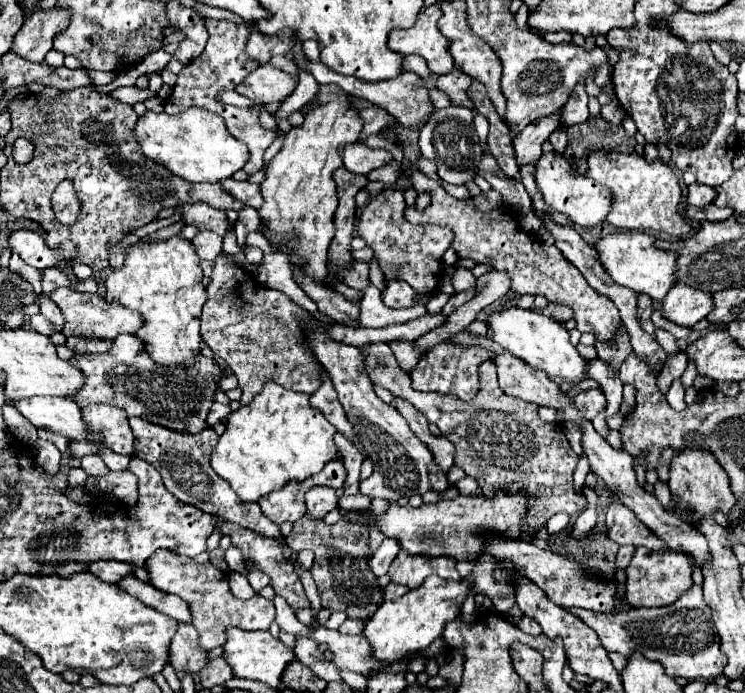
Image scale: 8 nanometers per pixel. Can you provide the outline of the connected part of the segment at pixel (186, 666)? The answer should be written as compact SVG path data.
M180 624L170 644L170 664L174 670L198 674L208 662L208 652L198 644L198 630L192 624Z

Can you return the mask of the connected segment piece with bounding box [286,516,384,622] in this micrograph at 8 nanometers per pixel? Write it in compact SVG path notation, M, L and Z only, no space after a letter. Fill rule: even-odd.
M302 516L298 522L294 522L294 530L290 532L290 536L286 536L286 544L296 552L308 548L316 554L310 572L322 594L324 608L344 612L352 620L368 622L378 610L378 606L384 602L378 576L366 564L370 558L366 524L354 524L342 518L338 524L326 526L324 520L312 520L308 516Z

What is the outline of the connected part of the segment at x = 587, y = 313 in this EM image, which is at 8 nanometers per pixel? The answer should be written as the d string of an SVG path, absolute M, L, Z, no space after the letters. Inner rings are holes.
M444 190L432 194L432 204L420 212L416 206L406 208L406 218L412 224L440 224L450 226L454 230L452 248L460 258L472 258L478 264L492 264L496 270L508 272L512 278L514 294L542 294L548 302L566 304L576 314L576 324L580 332L592 332L598 342L610 342L614 334L622 328L618 308L594 288L562 258L562 252L556 246L548 246L540 242L534 234L526 234L522 224L518 222L518 214L508 206L494 208L490 212L480 212L474 208L472 200L456 200L448 196Z

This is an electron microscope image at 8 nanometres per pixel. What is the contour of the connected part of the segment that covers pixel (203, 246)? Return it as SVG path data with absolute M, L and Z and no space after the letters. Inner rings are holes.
M198 232L198 236L192 240L196 254L202 260L214 260L220 256L222 252L222 236L214 234L214 232Z

